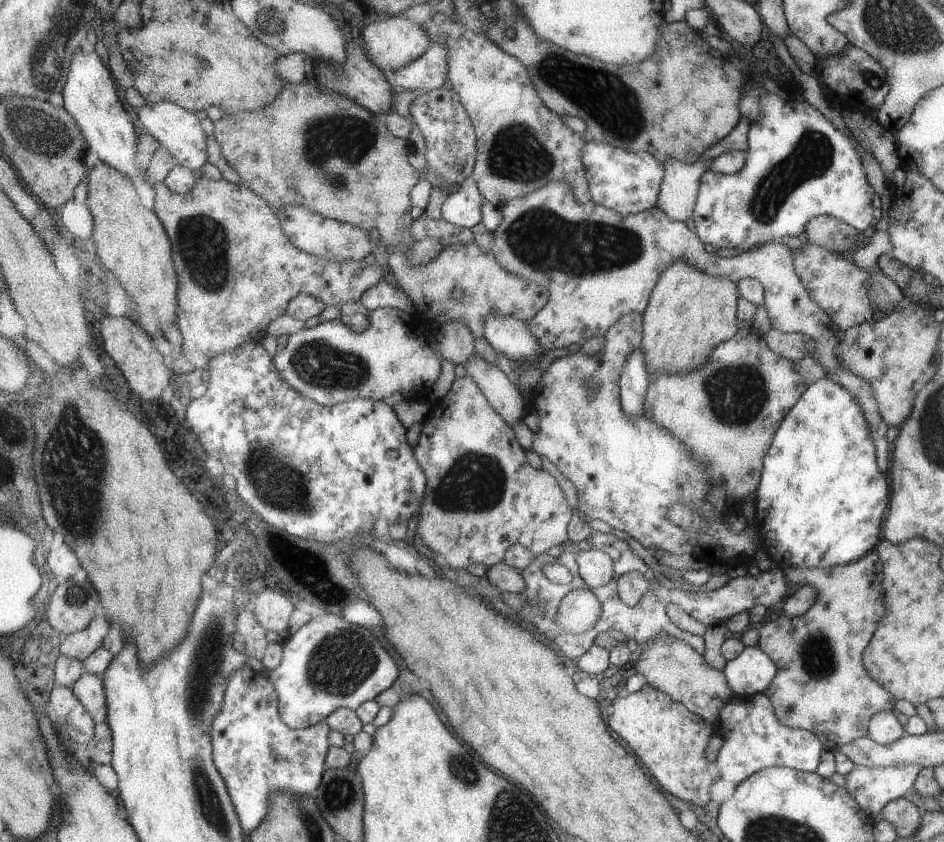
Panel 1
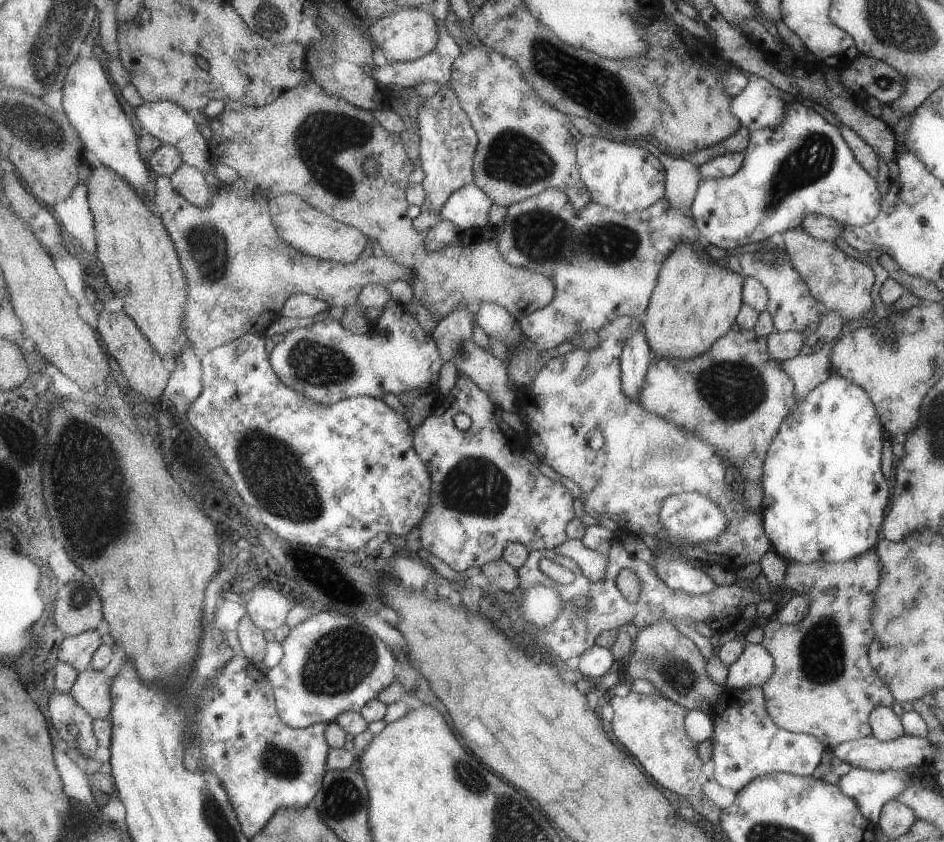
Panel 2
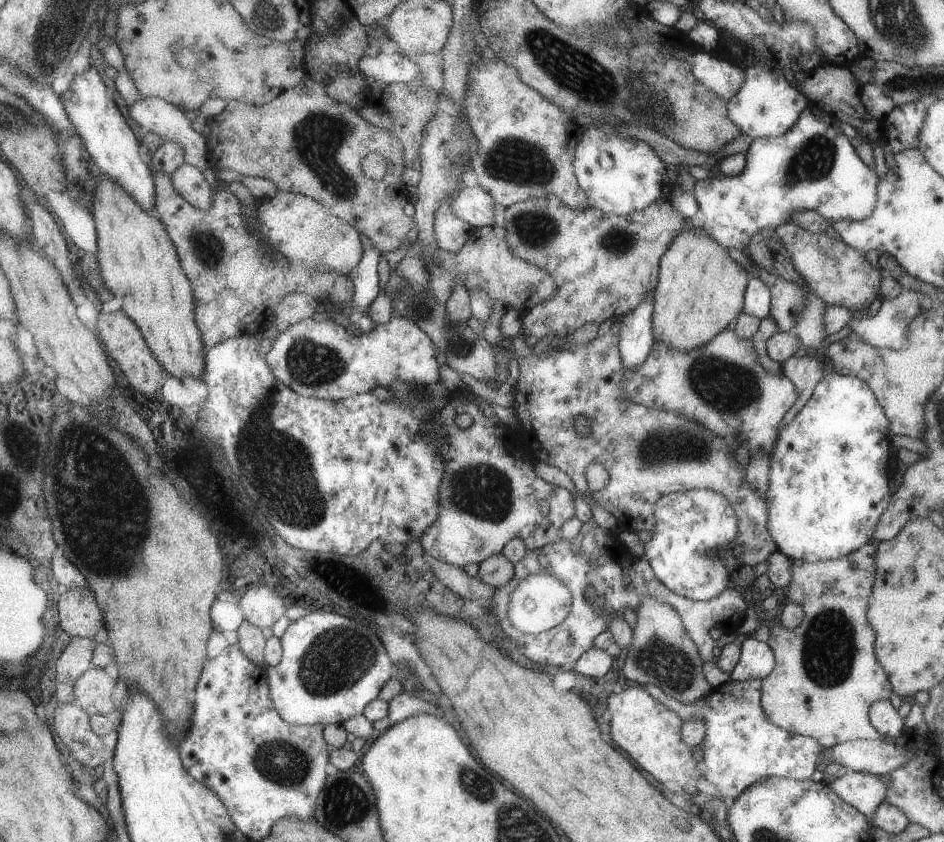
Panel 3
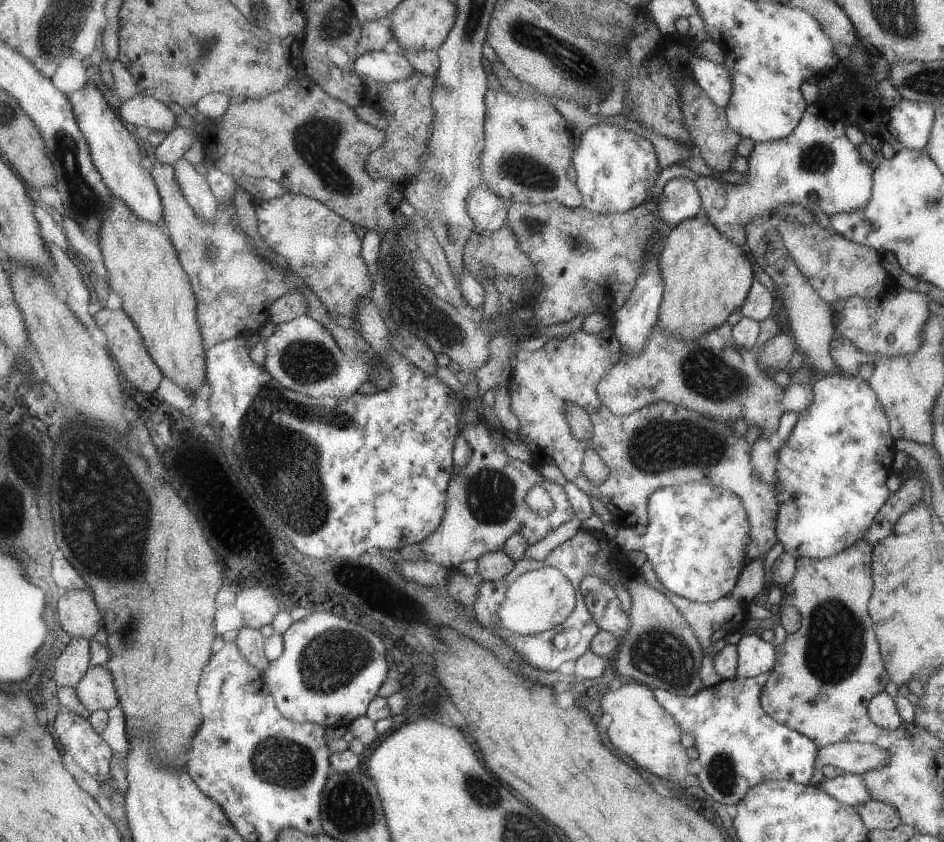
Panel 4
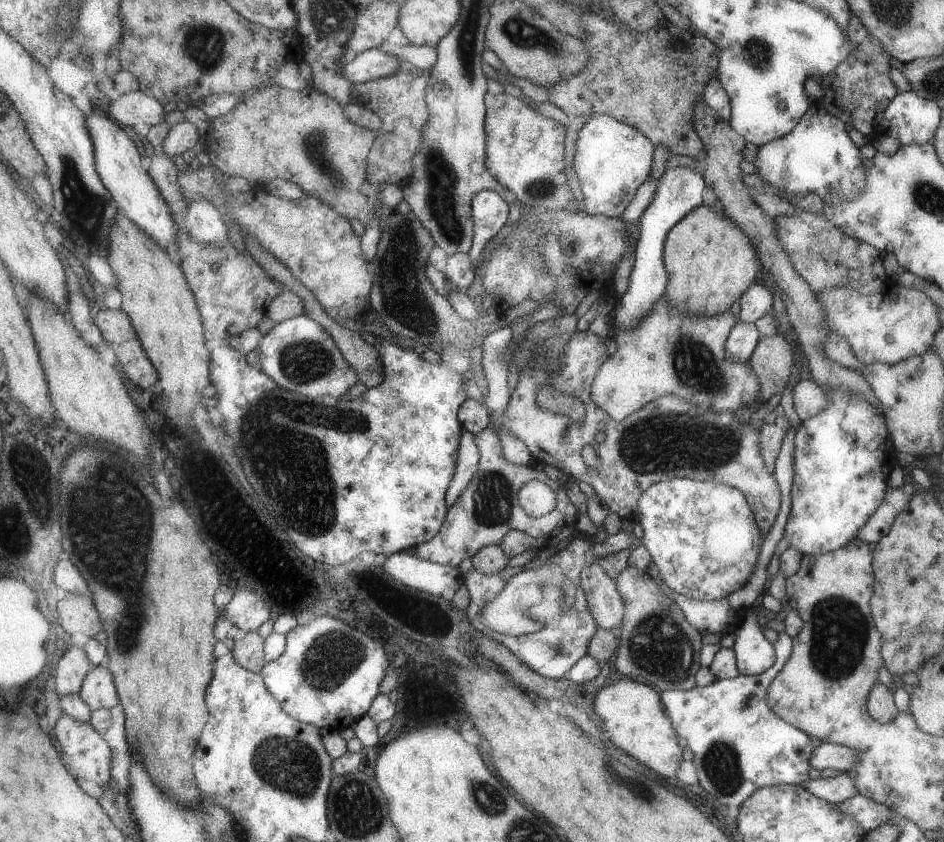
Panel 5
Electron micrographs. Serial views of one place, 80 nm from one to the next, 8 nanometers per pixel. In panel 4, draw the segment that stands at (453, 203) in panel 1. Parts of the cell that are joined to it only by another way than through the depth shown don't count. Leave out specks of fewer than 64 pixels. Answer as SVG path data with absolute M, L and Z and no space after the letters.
M483 186L473 189L468 198L468 213L475 222L475 232L481 230L499 230L508 220L508 209L510 204Z

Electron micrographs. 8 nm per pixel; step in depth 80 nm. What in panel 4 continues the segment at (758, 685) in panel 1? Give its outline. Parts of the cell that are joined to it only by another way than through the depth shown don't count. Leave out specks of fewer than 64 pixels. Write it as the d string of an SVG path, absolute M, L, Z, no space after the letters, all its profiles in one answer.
M742 632L736 651L739 660L735 677L754 677L769 673L776 664L776 650L769 644L769 639L763 642L759 640L759 636L753 636L753 632Z

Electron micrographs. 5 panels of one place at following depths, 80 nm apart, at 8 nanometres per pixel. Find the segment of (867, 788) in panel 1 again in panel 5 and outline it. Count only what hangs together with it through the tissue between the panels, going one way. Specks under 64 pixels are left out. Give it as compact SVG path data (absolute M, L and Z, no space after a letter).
M841 773L834 778L809 779L802 782L801 787L808 790L815 798L826 800L834 805L841 804L844 800L858 794L854 782L847 773Z

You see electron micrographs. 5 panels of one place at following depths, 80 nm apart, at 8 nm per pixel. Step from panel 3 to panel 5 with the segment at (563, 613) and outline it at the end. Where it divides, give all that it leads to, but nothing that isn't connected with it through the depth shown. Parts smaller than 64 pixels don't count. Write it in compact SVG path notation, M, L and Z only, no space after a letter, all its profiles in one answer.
M551 563L549 565L543 565L536 569L528 569L513 575L509 582L504 585L504 588L499 594L485 606L482 613L482 622L498 633L505 635L511 635L513 637L525 636L531 633L540 631L543 628L541 622L533 620L527 610L539 602L541 598L541 592L545 586L557 586L562 589L562 593L566 597L566 606L572 607L575 604L575 592L577 592L577 586L568 580L563 574L561 566Z

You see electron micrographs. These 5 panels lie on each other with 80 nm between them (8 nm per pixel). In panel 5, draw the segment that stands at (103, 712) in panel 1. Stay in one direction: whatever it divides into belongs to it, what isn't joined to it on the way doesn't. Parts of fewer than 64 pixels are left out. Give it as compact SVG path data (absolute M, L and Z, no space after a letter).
M107 664L92 667L85 677L80 695L93 712L102 708L112 709L121 704L114 674Z

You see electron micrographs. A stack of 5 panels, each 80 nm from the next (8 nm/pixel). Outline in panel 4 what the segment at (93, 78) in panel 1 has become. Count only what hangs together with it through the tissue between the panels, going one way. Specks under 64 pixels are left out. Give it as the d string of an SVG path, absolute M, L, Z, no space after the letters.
M92 81L86 82L81 91L67 95L73 103L77 120L84 135L89 139L95 166L101 171L115 197L122 198L133 212L152 225L165 226L164 200L161 198L156 179L143 167L141 146L129 132L117 109L109 105L103 92Z

